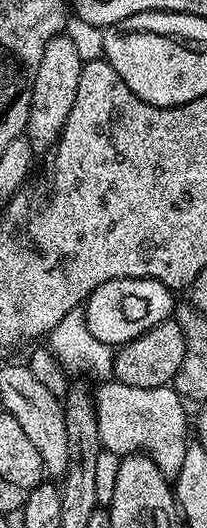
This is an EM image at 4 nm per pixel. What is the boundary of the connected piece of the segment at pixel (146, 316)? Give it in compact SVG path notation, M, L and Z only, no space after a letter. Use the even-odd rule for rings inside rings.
M114 279L105 281L85 300L89 333L108 345L122 345L141 337L158 323L172 318L177 306L171 288L156 279Z

